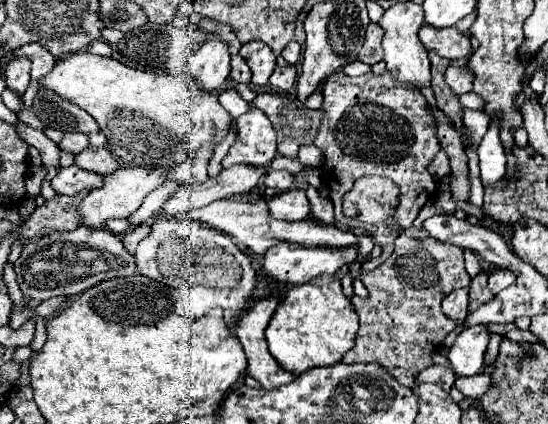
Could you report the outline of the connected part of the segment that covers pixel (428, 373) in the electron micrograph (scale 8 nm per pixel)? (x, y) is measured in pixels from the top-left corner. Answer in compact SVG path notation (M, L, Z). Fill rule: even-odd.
M429 366L425 370L421 370L421 374L417 374L417 384L421 382L429 382L429 384L439 384L445 392L451 394L451 398L457 404L463 404L465 396L455 388L455 376L451 372L451 368L447 366Z

